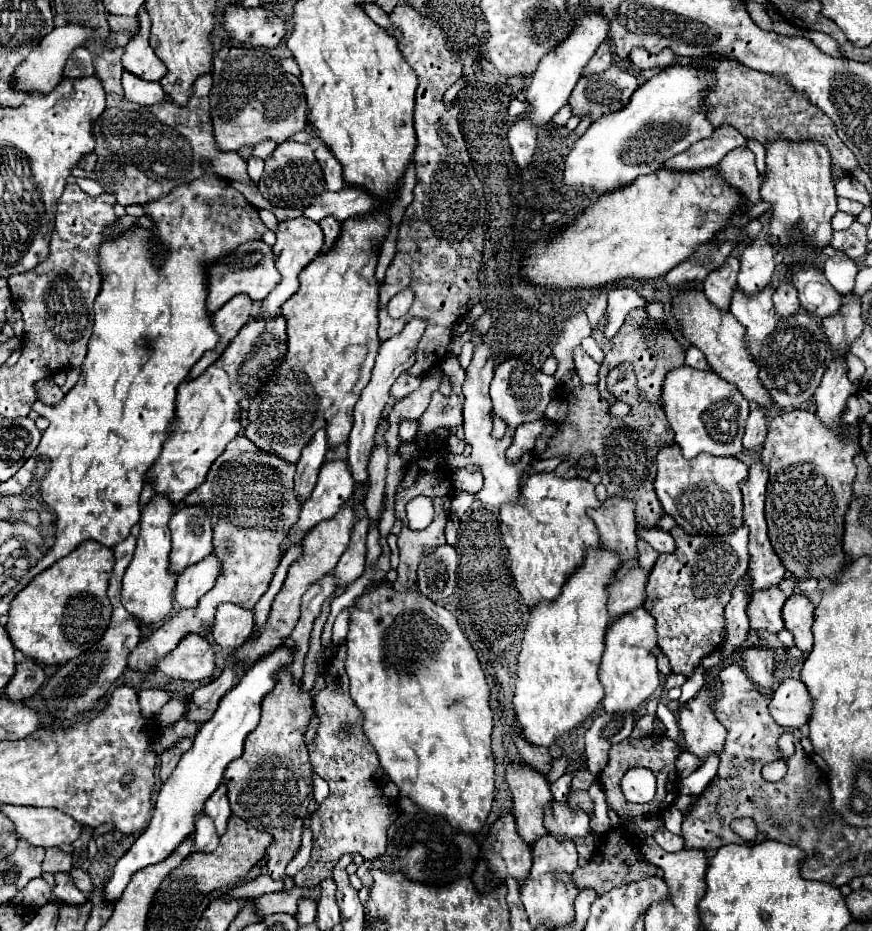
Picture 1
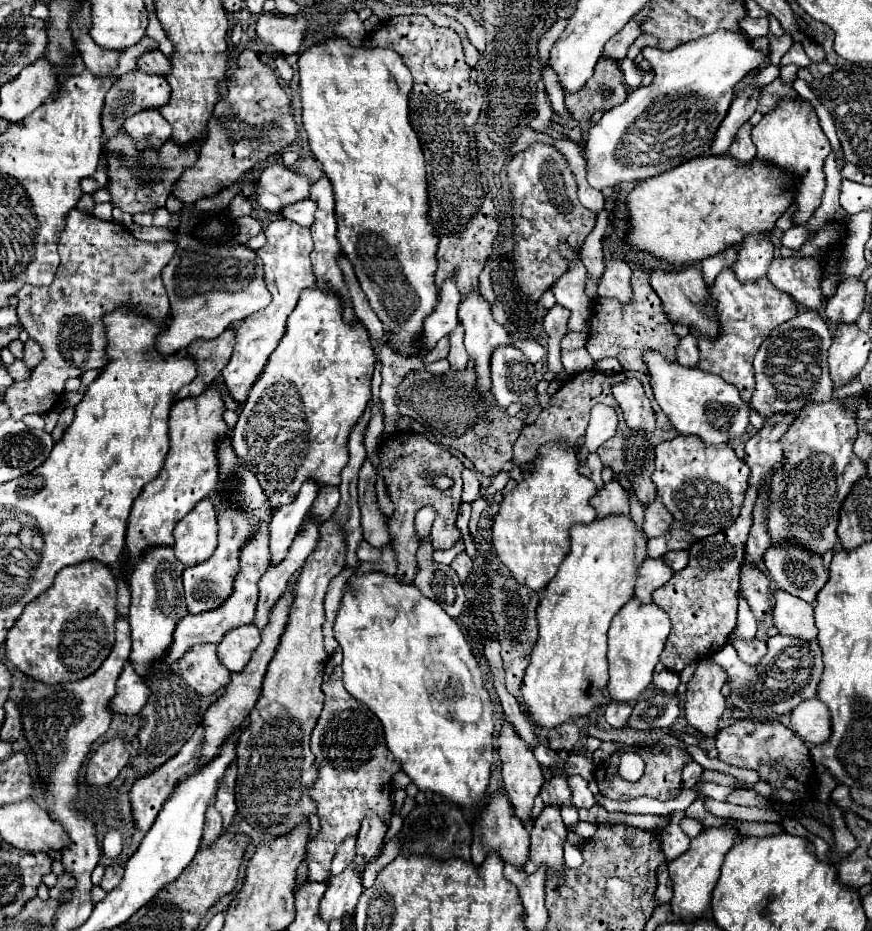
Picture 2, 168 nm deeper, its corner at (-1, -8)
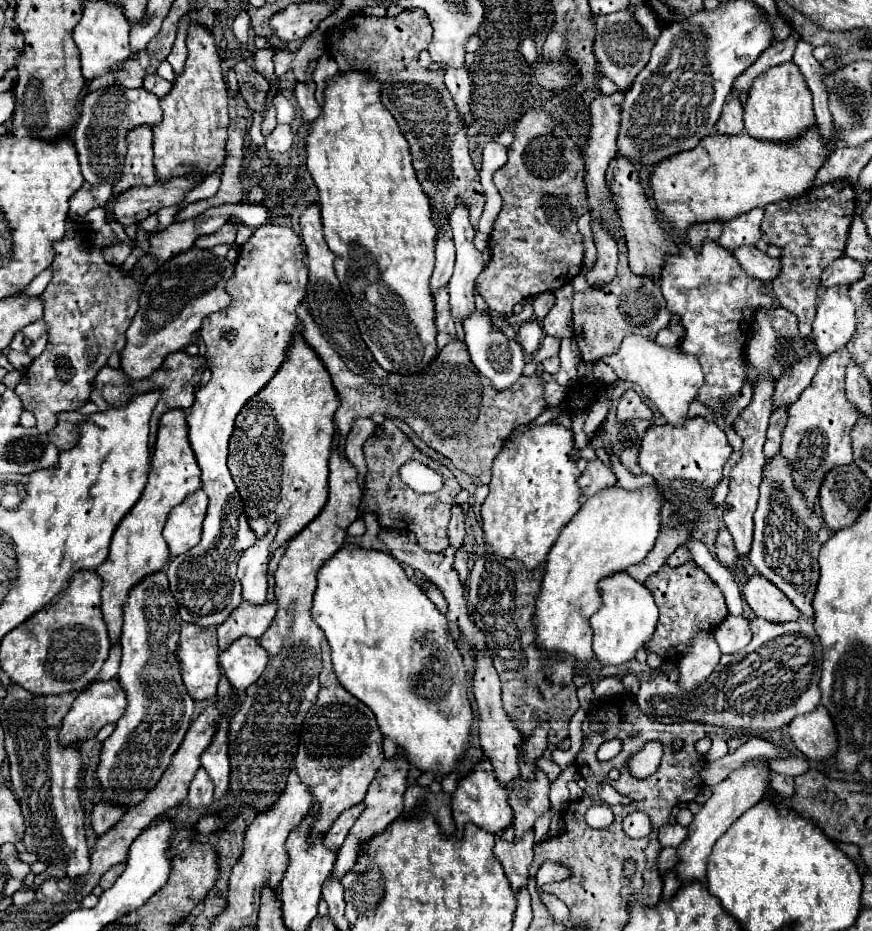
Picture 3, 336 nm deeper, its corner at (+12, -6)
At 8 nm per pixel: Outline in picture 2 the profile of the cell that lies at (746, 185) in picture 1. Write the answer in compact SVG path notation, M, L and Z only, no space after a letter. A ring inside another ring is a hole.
M747 121L747 123L737 131L735 141L733 141L733 145L729 147L729 155L735 157L735 159L739 159L741 163L749 163L749 161L755 159L755 145L753 145L753 141L751 141L751 129L753 129L753 125Z

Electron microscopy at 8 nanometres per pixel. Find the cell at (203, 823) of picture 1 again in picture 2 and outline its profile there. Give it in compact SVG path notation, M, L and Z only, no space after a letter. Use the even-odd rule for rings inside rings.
M209 805L207 813L205 813L205 835L203 835L203 841L205 841L207 845L215 843L215 839L221 835L221 831L223 831L221 813L219 813L213 805Z

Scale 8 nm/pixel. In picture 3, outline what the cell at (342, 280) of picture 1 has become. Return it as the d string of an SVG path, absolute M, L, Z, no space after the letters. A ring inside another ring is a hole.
M298 329L292 335L288 359L280 365L280 371L236 417L228 469L256 537L262 537L272 521L280 523L272 551L300 533L322 511L328 499L328 459L332 455L334 413L338 407L340 395L332 387L328 369L308 347L302 329Z

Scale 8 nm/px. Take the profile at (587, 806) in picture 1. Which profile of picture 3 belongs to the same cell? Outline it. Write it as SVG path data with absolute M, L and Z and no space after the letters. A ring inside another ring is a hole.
M540 757L540 759L536 761L536 765L538 765L546 775L548 775L550 783L554 783L554 781L558 779L558 775L560 775L560 765L554 763L550 757Z

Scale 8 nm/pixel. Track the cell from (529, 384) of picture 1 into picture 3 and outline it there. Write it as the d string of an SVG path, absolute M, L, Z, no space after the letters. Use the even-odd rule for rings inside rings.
M476 311L474 315L470 315L466 321L464 321L464 331L466 331L466 345L468 345L468 353L470 353L470 359L472 363L476 365L476 369L492 383L492 387L496 391L506 391L508 387L512 387L520 375L522 375L522 369L526 365L524 361L524 353L522 353L522 347L508 339L502 331L496 331L492 327L492 321L490 321L490 315L484 315L480 311Z

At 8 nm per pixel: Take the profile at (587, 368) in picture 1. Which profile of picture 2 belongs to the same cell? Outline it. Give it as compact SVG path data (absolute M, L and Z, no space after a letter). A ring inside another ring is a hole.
M567 331L561 339L561 349L567 349L567 351L573 351L573 349L579 349L579 347L585 347L587 343L587 333L577 333L577 331Z

